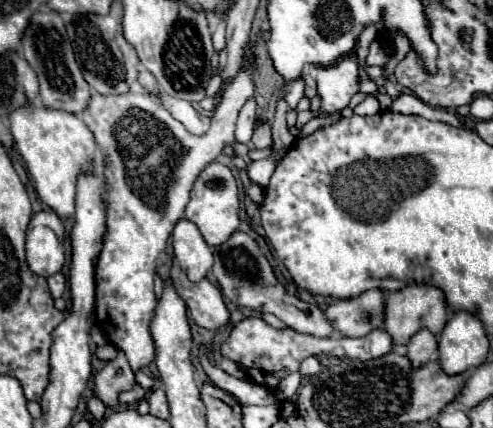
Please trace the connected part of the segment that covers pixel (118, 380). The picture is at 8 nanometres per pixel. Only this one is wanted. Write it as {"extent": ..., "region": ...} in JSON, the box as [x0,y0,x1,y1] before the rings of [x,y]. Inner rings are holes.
{"extent":[93,350,135,406],"region":[[[123,350],[117,352],[117,358],[105,362],[103,370],[99,370],[93,378],[93,394],[101,398],[107,406],[117,406],[117,394],[121,390],[129,390],[135,384],[133,370],[123,354]]]}

